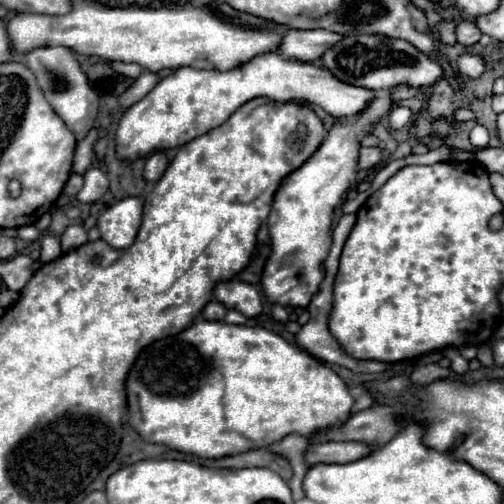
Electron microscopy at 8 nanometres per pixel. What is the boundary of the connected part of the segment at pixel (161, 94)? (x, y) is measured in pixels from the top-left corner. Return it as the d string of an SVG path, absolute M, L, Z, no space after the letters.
M276 52L254 58L252 62L230 72L178 68L124 112L116 132L118 156L134 160L136 156L146 156L152 150L184 146L208 130L224 124L226 118L244 102L260 96L272 102L302 100L320 106L332 118L352 118L366 110L366 106L376 98L376 92L346 84L324 66L286 60Z

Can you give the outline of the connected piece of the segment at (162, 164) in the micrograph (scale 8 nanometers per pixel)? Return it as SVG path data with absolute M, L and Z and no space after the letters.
M154 152L146 162L144 178L148 182L156 182L156 180L160 180L160 176L164 174L166 168L168 168L168 156L164 152Z

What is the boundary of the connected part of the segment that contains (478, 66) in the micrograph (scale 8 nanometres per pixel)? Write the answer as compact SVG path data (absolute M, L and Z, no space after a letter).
M464 52L458 56L456 60L460 76L464 78L480 78L486 72L486 60L480 54L472 54L472 52Z

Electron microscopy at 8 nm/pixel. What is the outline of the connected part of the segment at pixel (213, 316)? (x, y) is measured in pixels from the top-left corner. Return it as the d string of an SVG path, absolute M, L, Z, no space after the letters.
M210 300L208 306L202 310L202 316L204 316L206 320L224 320L226 308L224 308L224 304L218 302L218 300Z

